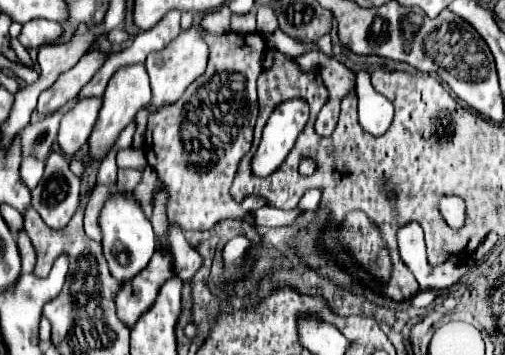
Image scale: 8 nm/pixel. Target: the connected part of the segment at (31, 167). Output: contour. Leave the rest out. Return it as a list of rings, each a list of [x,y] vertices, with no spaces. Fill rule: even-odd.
[[[26,157],[20,165],[20,177],[24,181],[24,185],[32,191],[38,183],[40,183],[40,177],[44,173],[44,163],[34,159],[34,157]]]

